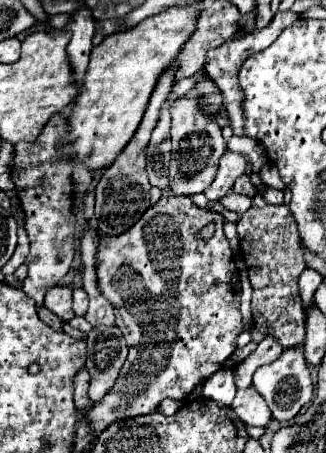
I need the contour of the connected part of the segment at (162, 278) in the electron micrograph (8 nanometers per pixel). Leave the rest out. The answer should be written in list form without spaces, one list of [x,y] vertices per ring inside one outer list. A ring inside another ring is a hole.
[[[167,195],[163,197],[155,207],[151,207],[149,211],[145,211],[145,215],[123,235],[119,237],[103,237],[99,241],[99,247],[97,247],[97,285],[99,285],[99,291],[103,293],[103,297],[113,305],[115,309],[115,317],[117,317],[117,327],[121,329],[125,341],[127,341],[127,347],[129,347],[129,357],[119,373],[119,379],[115,383],[115,387],[107,393],[107,397],[103,397],[99,403],[93,405],[93,409],[89,411],[89,419],[93,421],[93,429],[95,429],[95,435],[105,429],[107,425],[111,423],[117,423],[117,421],[125,421],[125,419],[131,419],[131,417],[137,417],[137,415],[147,415],[147,413],[153,413],[157,409],[157,405],[163,401],[163,399],[177,399],[177,401],[183,401],[197,385],[203,385],[213,373],[217,373],[219,369],[223,369],[225,361],[231,357],[231,353],[237,349],[237,337],[239,333],[243,331],[243,321],[241,321],[241,313],[239,313],[239,297],[241,297],[241,283],[239,283],[239,271],[237,271],[237,265],[233,261],[233,251],[229,247],[229,241],[223,233],[223,221],[225,217],[221,213],[211,213],[207,209],[201,209],[197,207],[189,197],[179,197],[179,195]],[[207,223],[215,223],[217,225],[217,231],[211,239],[203,241],[197,237],[197,233],[207,225]]]

